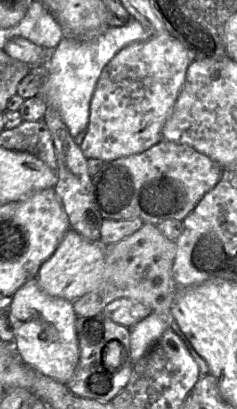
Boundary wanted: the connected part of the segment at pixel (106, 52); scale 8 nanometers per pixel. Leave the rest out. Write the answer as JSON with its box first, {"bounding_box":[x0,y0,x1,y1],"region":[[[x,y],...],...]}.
{"bounding_box":[41,18,152,138],"region":[[[130,18],[125,25],[107,28],[93,39],[64,37],[47,62],[42,63],[46,70],[41,86],[42,97],[47,105],[59,112],[73,138],[87,129],[91,99],[105,65],[124,47],[152,36],[136,19]]]}

